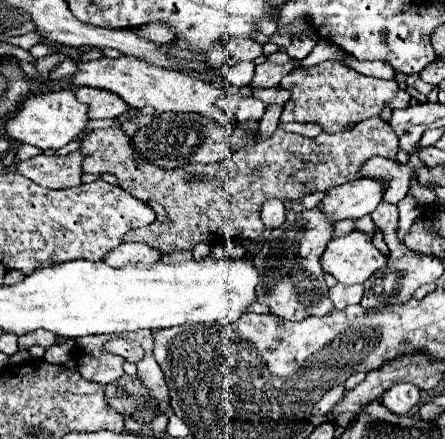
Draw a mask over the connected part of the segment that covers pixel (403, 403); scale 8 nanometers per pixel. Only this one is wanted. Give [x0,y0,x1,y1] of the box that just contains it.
[383,383,421,415]

